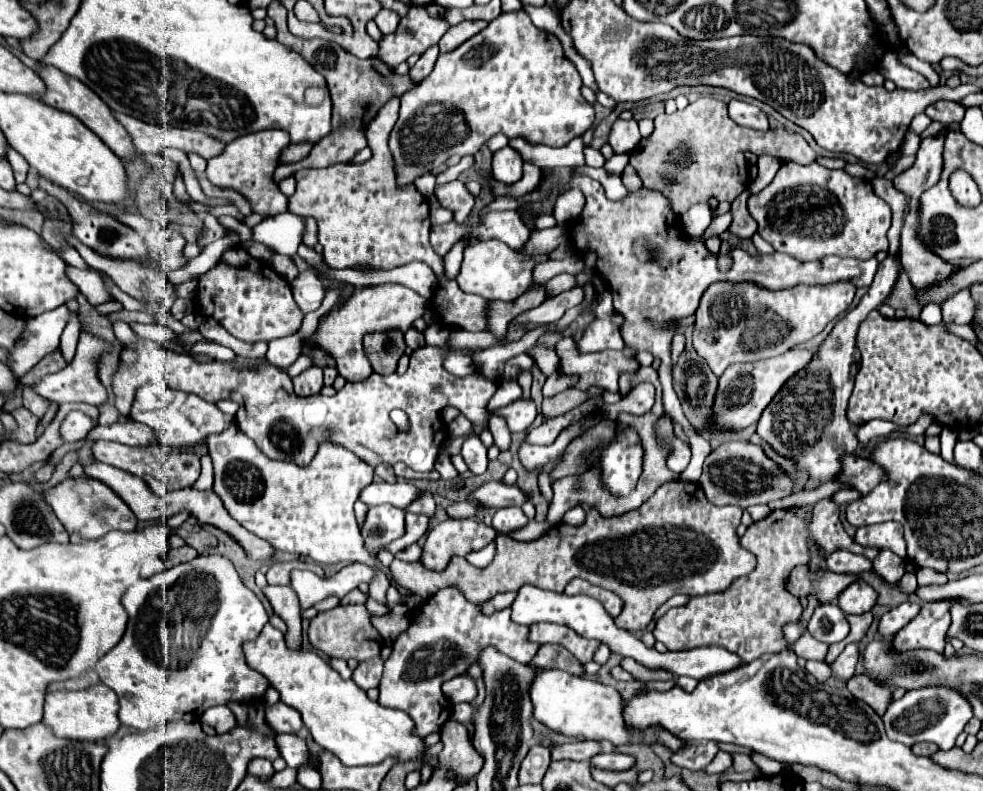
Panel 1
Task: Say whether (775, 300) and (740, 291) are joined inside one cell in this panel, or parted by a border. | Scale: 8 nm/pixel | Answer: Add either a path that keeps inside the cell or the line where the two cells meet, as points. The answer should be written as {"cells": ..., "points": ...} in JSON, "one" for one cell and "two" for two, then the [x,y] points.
{"cells":"one","points":[[758,300]]}

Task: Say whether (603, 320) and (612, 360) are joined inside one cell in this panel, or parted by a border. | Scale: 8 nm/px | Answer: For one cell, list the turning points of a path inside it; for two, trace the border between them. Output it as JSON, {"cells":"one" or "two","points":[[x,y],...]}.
{"cells":"two","points":[[577,338],[577,348],[584,353],[595,353],[605,351],[608,349],[621,351],[623,350],[623,348],[626,347]]}

